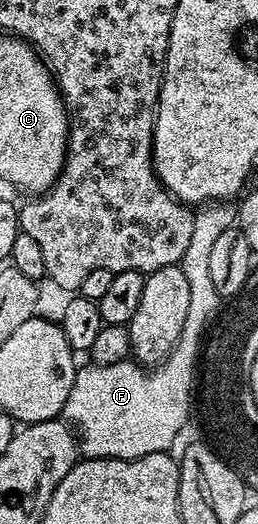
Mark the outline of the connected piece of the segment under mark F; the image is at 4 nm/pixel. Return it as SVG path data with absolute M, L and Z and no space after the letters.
M207 204L200 210L203 211L195 214L193 237L189 239L189 248L185 248L181 263L185 280L189 280L189 316L185 316L185 328L181 328L181 336L171 353L150 368L128 360L104 366L80 365L76 369L73 388L69 388L69 400L65 400L62 417L73 427L83 458L140 458L170 451L175 437L182 432L191 414L191 389L197 386L197 363L201 358L201 347L215 315L221 309L221 296L209 273L209 256L221 232L232 229L237 222L237 210L231 204Z

